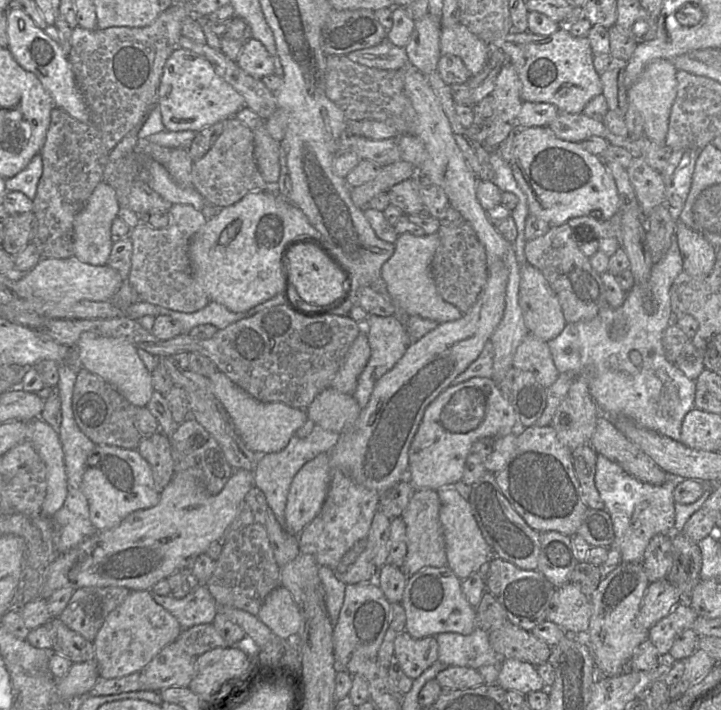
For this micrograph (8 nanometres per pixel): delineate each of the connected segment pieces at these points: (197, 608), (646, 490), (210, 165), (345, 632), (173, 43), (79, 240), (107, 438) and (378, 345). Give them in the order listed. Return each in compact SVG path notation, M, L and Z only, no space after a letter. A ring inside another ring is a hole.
M203 583L183 598L152 595L160 606L177 619L182 630L211 623L217 613L217 602Z
M602 454L596 455L595 486L604 502L604 509L609 513L613 528L614 541L611 547L617 548L621 553L622 562L640 562L650 540L657 534L672 534L675 521L674 488L678 482L685 478L668 475L667 480L659 486L651 485L629 475L617 463L610 461Z
M235 117L225 121L221 135L207 153L192 166L192 186L202 198L219 208L231 206L251 192L271 190L254 158L253 130Z
M362 581L348 584L345 588L344 600L337 623L333 629L334 668L337 672L346 671L345 666L352 657L375 659L385 632L390 623L390 602L375 581Z
M174 3L148 26L109 27L88 30L80 26L72 28L70 49L67 53L76 85L89 109L90 123L98 130L107 151L114 146L157 105L157 94L164 65L179 46L181 27L190 14L192 3Z
M101 181L74 218L74 256L84 263L95 266L103 266L107 263L113 244L111 227L114 219L118 217L119 208L120 204L115 189Z
M84 368L76 377L72 411L79 429L96 445L116 446L124 449L137 449L144 436L136 426L138 409L101 377Z
M369 315L368 322L371 356L353 394L361 408L368 403L375 383L397 363L412 343L407 328L394 316Z

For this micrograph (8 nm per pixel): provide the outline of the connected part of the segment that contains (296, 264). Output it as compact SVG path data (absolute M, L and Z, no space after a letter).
M299 244L294 246L286 256L285 269L296 298L304 304L324 306L343 292L343 274L326 255L313 245Z

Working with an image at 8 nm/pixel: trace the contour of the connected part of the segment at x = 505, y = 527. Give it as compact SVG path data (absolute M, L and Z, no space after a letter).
M485 472L471 485L468 498L473 516L493 555L522 569L536 569L540 553L540 532L531 528L501 492L495 475Z

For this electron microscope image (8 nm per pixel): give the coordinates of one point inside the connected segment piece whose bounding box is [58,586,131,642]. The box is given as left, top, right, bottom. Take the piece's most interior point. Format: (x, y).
(88, 607)

